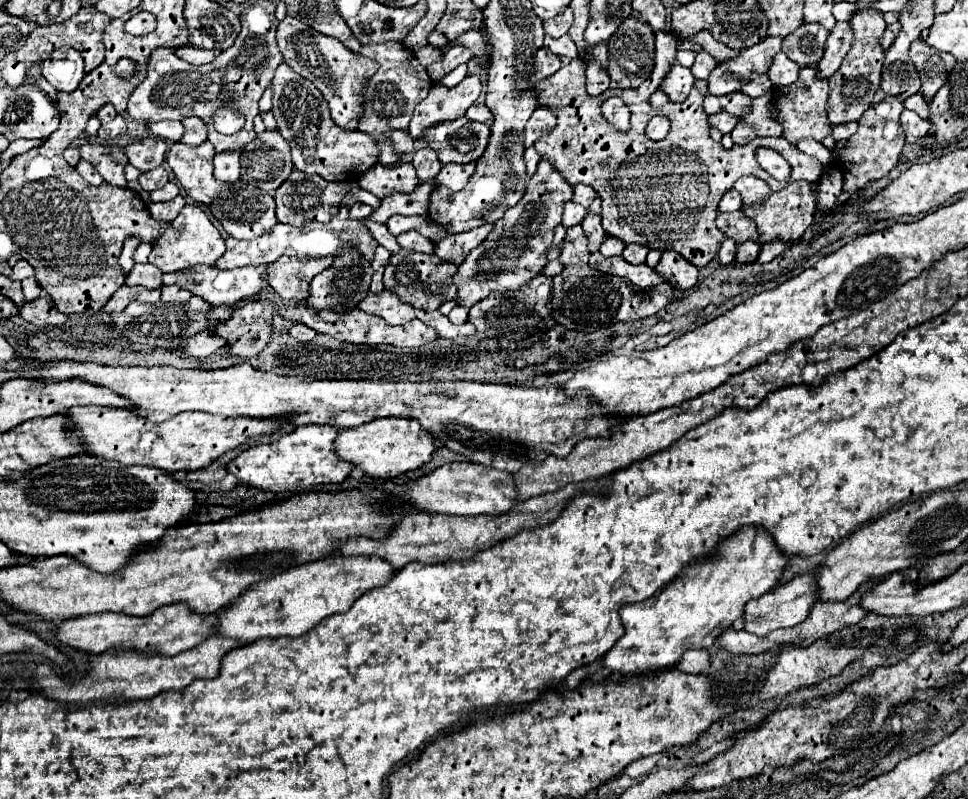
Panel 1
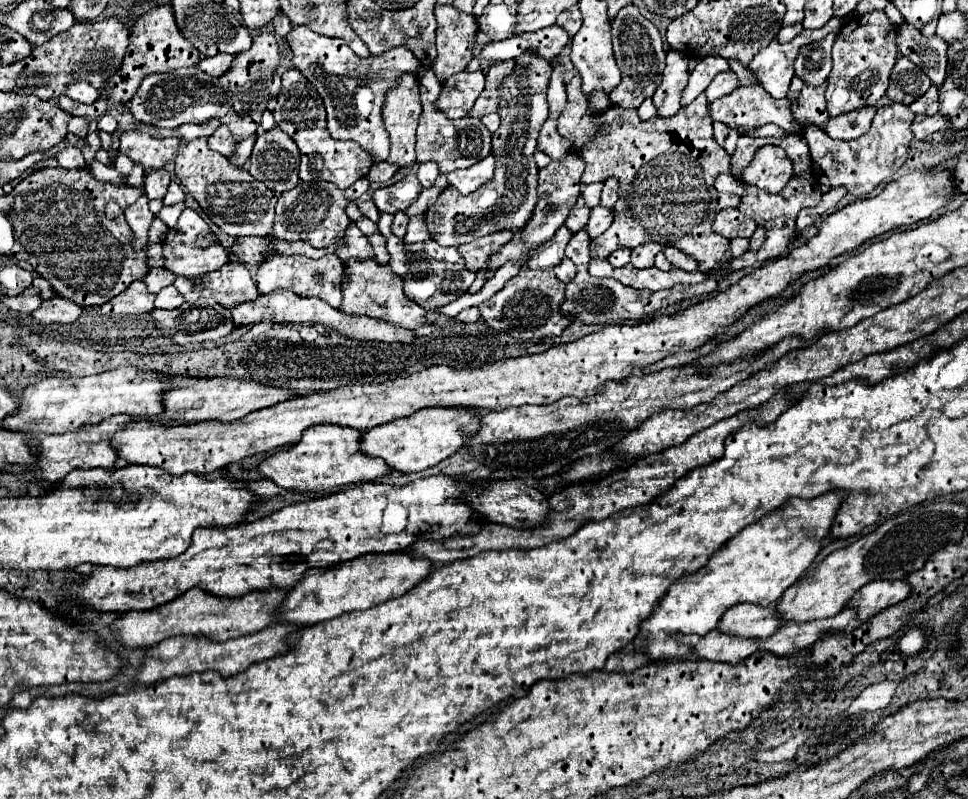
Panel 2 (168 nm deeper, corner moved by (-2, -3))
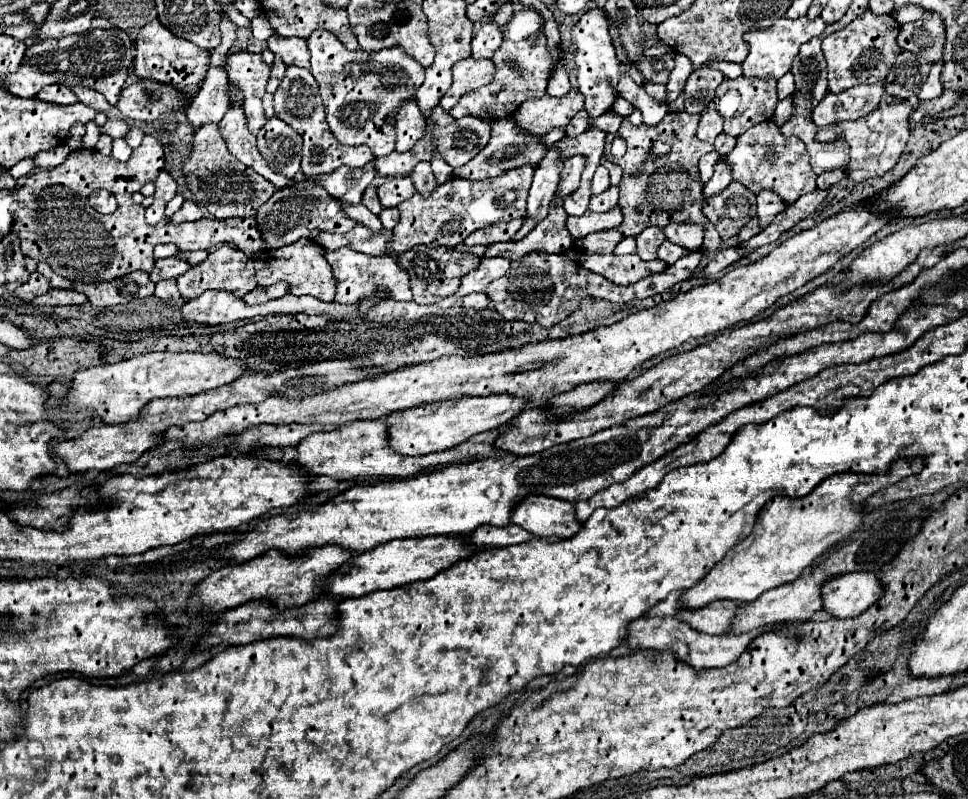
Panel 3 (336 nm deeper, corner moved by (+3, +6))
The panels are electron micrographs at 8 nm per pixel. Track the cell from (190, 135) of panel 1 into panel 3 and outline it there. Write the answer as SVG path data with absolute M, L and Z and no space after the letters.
M228 109L224 119L220 121L220 133L226 141L226 147L230 149L230 153L242 161L244 165L252 167L256 173L260 173L262 177L266 177L274 187L286 187L292 185L294 179L286 179L280 173L274 173L266 161L260 157L258 149L256 149L256 135L246 131L246 117L242 109Z

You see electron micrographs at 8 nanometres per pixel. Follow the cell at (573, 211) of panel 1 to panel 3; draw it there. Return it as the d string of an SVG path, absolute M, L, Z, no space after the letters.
M584 165L582 171L582 179L580 179L580 187L564 199L564 209L568 215L582 215L588 209L588 201L590 201L590 179L592 179L592 167Z

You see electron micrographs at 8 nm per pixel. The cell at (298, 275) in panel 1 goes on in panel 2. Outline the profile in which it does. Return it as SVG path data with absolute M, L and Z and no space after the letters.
M325 254L319 260L311 260L307 256L275 256L259 266L257 288L259 288L259 294L269 294L277 288L289 288L299 296L315 296L325 300L329 306L339 308L341 276L343 276L343 262L335 254Z

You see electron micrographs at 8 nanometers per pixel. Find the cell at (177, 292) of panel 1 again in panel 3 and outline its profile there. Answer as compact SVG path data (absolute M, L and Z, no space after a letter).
M166 279L166 281L158 281L156 283L156 291L154 295L160 301L170 301L170 299L180 299L178 287L176 287L176 279Z

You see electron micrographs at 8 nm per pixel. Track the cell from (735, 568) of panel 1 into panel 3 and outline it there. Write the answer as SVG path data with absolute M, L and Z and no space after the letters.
M920 459L896 461L890 467L890 475L860 475L860 473L838 473L824 479L812 493L800 499L776 495L758 513L752 533L734 545L722 561L718 561L710 573L700 579L694 587L680 595L680 609L700 609L716 599L732 599L740 603L750 603L758 599L764 591L794 581L810 567L826 549L834 543L846 539L860 523L862 509L858 507L866 497L876 491L898 483L900 479L914 475L922 469Z

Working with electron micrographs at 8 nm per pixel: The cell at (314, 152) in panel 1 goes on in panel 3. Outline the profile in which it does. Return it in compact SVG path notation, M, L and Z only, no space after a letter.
M290 65L286 67L286 75L274 93L274 111L278 119L286 121L292 129L296 129L298 135L302 135L304 141L304 151L302 151L302 173L306 175L324 175L332 173L334 169L342 165L352 165L352 167L362 167L374 159L370 153L370 147L362 145L342 145L336 141L336 137L330 133L324 117L324 105L318 93L316 79L308 69Z

